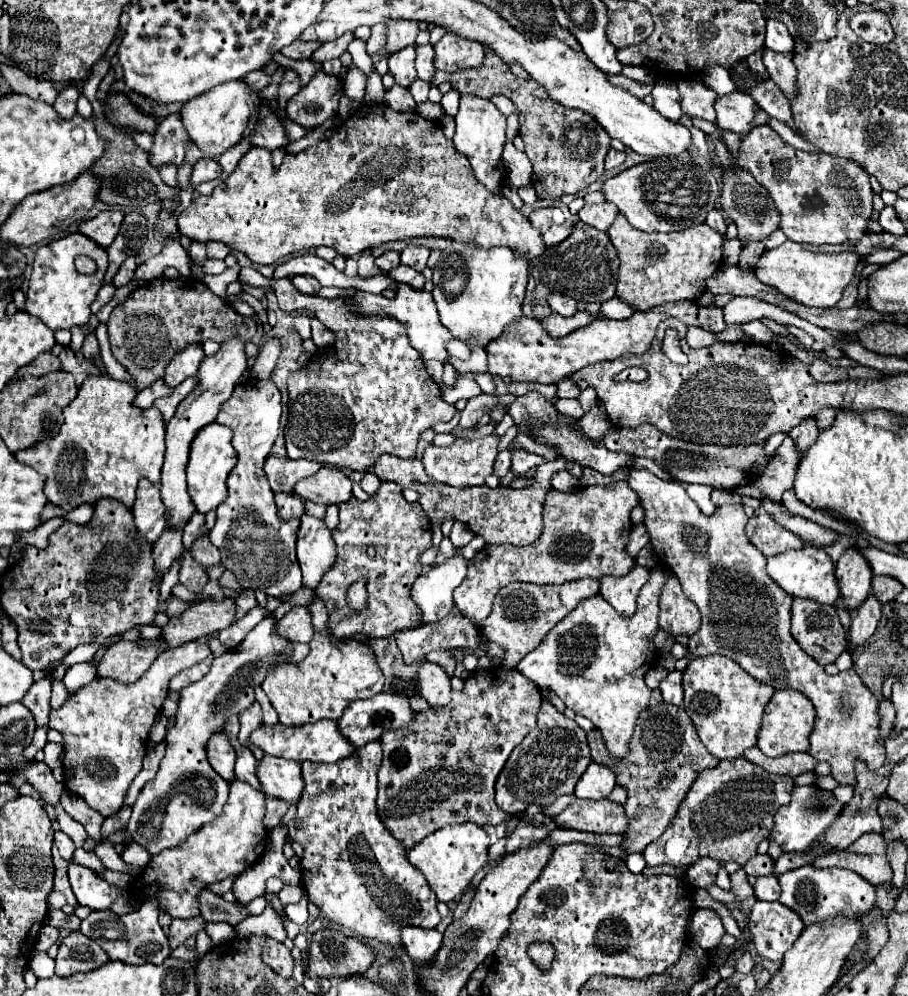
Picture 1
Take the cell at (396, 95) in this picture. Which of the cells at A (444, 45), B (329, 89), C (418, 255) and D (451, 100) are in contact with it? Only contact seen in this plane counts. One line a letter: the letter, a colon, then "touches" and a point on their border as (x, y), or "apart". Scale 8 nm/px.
A: apart
B: apart
C: apart
D: apart

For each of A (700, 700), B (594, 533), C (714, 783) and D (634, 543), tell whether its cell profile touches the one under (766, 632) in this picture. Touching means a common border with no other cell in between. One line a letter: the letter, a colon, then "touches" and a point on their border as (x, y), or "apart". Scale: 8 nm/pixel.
A: touches (739, 665)
B: touches (632, 490)
C: apart
D: touches (646, 531)

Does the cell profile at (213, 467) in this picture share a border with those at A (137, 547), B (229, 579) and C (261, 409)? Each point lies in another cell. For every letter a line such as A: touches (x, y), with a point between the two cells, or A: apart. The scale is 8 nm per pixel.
A: apart
B: apart
C: touches (233, 464)

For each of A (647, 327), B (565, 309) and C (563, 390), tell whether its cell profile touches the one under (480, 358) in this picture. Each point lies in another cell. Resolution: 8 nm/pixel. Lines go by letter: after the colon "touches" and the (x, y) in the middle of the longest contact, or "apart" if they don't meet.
A: touches (487, 359)
B: apart
C: apart

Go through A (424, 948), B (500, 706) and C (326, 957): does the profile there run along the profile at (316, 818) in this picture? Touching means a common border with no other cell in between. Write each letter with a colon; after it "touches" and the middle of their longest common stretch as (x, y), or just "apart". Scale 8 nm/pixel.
A: touches (414, 926)
B: touches (376, 805)
C: touches (346, 931)

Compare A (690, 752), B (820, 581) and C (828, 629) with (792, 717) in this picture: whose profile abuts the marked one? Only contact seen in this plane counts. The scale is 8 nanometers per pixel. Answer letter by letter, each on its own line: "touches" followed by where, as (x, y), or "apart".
A: apart
B: apart
C: apart

